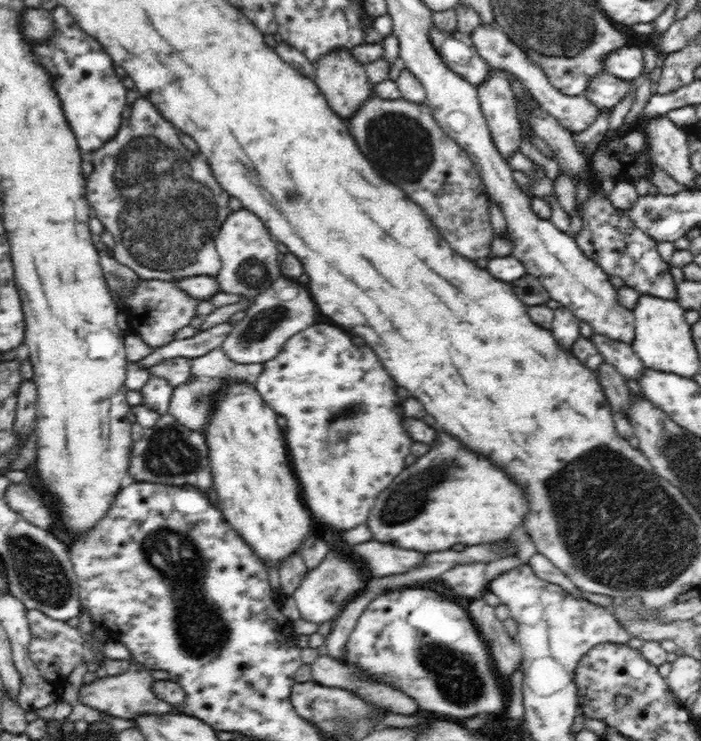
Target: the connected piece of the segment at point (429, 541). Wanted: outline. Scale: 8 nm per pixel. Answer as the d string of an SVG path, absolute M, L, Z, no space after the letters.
M438 429L436 432L436 442L432 442L430 450L413 464L405 466L390 487L376 498L366 522L373 540L424 554L450 550L454 544L474 546L502 540L502 536L510 534L518 524L522 524L522 518L528 512L524 492L486 458L464 450L453 435Z

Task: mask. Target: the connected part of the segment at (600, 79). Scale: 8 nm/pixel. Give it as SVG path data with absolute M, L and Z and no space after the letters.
M606 72L598 73L591 78L583 96L601 108L612 109L620 102L631 88L634 81L626 81Z

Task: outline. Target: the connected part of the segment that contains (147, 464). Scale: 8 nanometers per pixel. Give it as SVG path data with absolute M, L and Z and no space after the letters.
M170 415L160 417L152 428L144 429L141 439L133 442L129 474L138 482L158 482L170 486L188 485L206 494L213 488L209 448L204 435L189 430Z

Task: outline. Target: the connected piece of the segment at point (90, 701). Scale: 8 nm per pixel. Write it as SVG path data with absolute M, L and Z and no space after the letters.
M131 662L128 670L116 676L97 677L89 684L83 684L79 690L79 700L82 704L90 706L100 712L113 717L132 719L145 714L170 714L174 707L170 703L160 700L153 691L152 669L143 664Z

